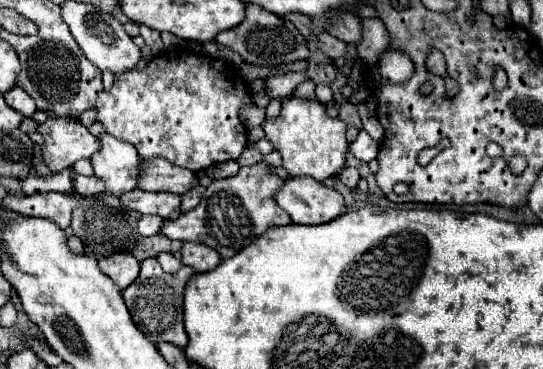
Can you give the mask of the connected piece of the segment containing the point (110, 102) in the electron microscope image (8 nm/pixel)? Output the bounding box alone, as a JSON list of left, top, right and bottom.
[96,55,252,171]

